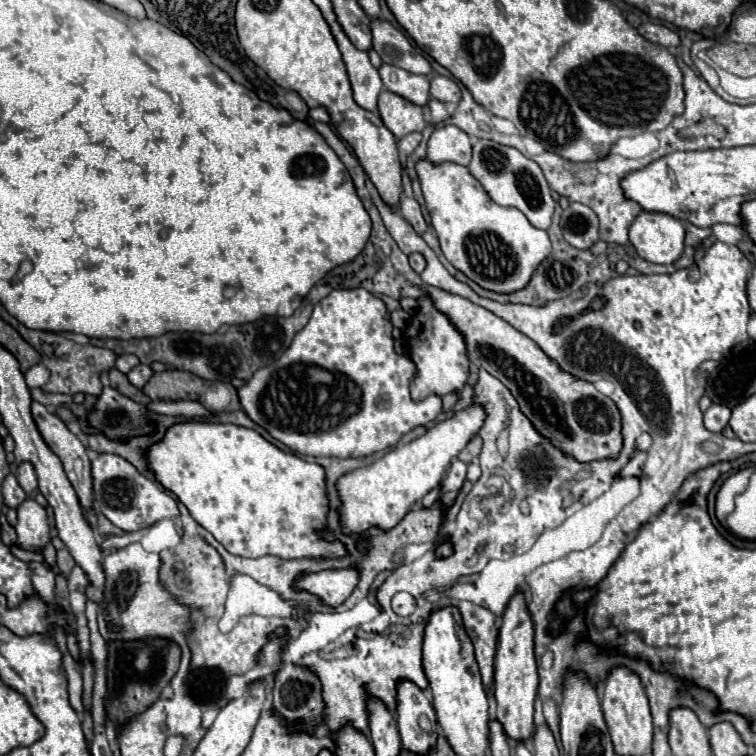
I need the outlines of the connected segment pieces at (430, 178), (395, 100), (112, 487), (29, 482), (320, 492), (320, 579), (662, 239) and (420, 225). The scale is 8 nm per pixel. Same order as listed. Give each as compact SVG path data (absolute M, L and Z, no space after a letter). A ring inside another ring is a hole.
M428 158L416 162L432 230L448 262L486 290L508 294L528 284L536 266L550 254L546 230L534 228L518 208L496 204L466 166L454 162L434 164Z
M390 90L380 92L378 110L380 110L380 116L382 116L386 128L396 138L402 138L410 132L422 132L426 128L424 110L420 106L408 102L406 98L392 94Z
M100 454L92 462L92 478L94 478L96 508L124 532L144 530L164 518L180 516L178 502L166 490L156 486L150 478L146 478L130 462L126 462L116 454Z
M24 462L24 464L18 466L18 470L16 470L16 480L18 480L18 484L22 486L22 490L24 490L28 496L38 488L36 472L34 472L34 468L32 468L28 462Z
M186 420L172 424L164 438L144 450L144 460L154 480L172 492L192 514L192 518L206 528L230 554L258 558L278 556L282 560L298 558L344 558L348 548L340 540L326 540L328 492L326 470L320 464L306 462L296 454L286 454L252 428L236 424L218 424L202 420Z
M326 570L318 574L304 574L298 578L296 586L304 588L322 598L322 602L330 604L332 608L342 604L358 584L358 572L350 570Z
M642 210L630 224L628 238L640 258L654 264L672 264L684 248L684 224L670 214Z
M404 196L402 202L400 202L400 212L402 212L404 220L410 222L412 228L414 228L418 234L428 232L428 224L426 224L426 220L424 220L424 216L422 216L422 210L420 210L420 204L416 202L416 198L406 198L406 196Z

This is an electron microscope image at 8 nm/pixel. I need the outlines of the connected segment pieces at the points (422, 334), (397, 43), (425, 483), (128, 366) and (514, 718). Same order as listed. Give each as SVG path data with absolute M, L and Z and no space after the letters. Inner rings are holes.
M428 294L418 298L418 308L404 332L404 338L408 344L408 354L416 366L416 374L410 382L410 396L414 402L420 402L430 394L442 398L452 392L462 392L470 374L466 338L458 332L458 328L450 322L450 318L434 306Z
M372 18L372 48L380 54L382 62L400 66L414 74L428 74L428 60L410 44L406 34L392 26L388 20Z
M470 404L458 414L452 414L442 424L430 428L424 436L412 440L406 446L396 446L386 452L380 460L366 468L352 470L344 474L338 482L338 492L342 496L340 518L344 532L356 534L368 530L368 526L380 526L390 530L400 522L400 518L424 498L434 486L438 486L444 478L444 472L450 466L450 460L468 444L468 440L480 430L484 422L484 410L480 406Z
M122 354L122 356L118 356L116 358L116 368L120 370L120 372L130 372L136 364L140 364L140 360L136 358L136 356L132 356L132 354Z
M516 594L502 616L498 652L496 652L496 672L494 672L494 698L496 698L496 720L502 724L506 736L516 742L528 742L534 734L534 700L538 690L538 674L534 660L534 628L530 614L526 610L524 594Z

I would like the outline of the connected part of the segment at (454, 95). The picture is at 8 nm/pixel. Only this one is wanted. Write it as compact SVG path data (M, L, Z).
M434 76L432 78L430 94L440 102L458 102L460 100L458 84L446 76Z

